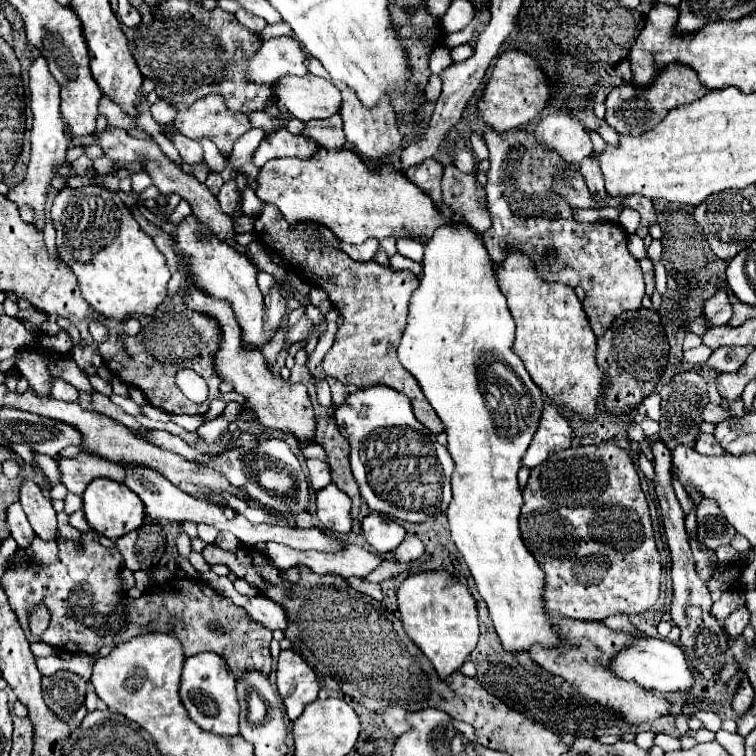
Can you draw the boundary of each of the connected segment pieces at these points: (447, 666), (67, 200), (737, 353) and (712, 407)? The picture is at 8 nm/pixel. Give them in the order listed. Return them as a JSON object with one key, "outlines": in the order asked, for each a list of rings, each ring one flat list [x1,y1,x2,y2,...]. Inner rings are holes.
{"outlines":[[[445,570,411,574,397,590,397,608,407,636,423,650,441,678,459,670,479,638,477,604,471,590]],[[81,186,73,190,61,190,51,206,51,218,57,232,57,250,61,260,69,264,79,280,83,298,103,316,125,320,129,312,149,314,167,298,167,282,171,272,167,270,163,254,155,242,139,228,131,212,121,204,121,198,101,186]],[[723,346,711,354,707,366,717,372,735,372,745,364,747,356,753,350,755,350,753,346,741,346,741,348,739,346]],[[707,404,705,412,703,412,703,420,711,422,711,424,719,424,723,420,731,418,731,412,727,408,721,408,719,404]]]}

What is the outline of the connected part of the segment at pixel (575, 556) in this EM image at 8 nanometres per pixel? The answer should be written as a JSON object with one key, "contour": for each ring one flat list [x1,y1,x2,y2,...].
{"contour":[[615,444,575,446,549,456,531,470,523,490,521,536,541,564,547,582,547,610,575,620,603,620,611,614,647,612,659,596,661,564,645,494,627,450]]}

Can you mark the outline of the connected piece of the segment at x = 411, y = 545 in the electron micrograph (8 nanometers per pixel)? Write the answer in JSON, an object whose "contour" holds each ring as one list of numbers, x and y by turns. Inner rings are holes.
{"contour":[[407,534,405,540,393,550,393,558,395,558,397,562,411,562,411,560,421,558,423,552,425,552,423,542,421,542,417,536]]}

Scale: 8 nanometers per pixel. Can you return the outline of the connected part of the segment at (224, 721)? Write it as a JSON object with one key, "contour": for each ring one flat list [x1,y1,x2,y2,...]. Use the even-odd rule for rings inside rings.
{"contour":[[201,652,185,660,183,676,181,676,181,702,187,708,191,720,207,732,221,736,239,734,239,698,235,690,235,676,229,670,225,658,213,652]]}

